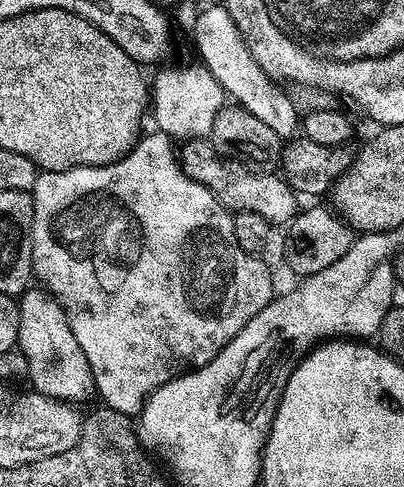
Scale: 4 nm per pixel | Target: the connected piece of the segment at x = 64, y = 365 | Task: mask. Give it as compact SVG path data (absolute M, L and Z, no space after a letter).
M27 289L17 300L18 304L18 342L17 350L22 350L22 359L26 362L26 375L30 378L29 386L49 399L60 399L71 405L82 405L89 395L95 394L92 369L88 365L88 357L84 357L84 349L80 349L80 341L76 341L72 333L72 325L68 325L68 317L62 306L54 300L53 295L45 289Z

